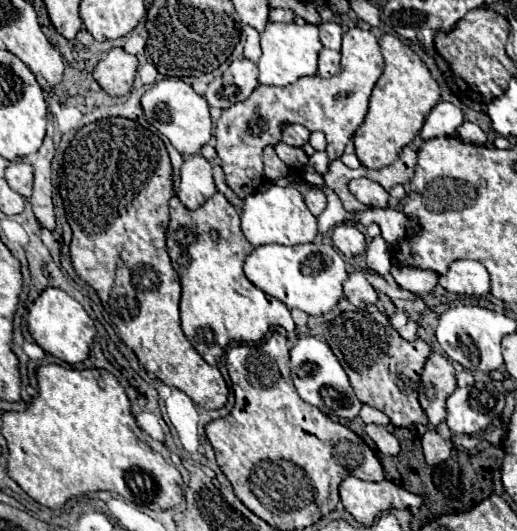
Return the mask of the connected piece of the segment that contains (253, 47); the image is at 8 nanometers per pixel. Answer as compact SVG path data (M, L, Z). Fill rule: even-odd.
M244 26L244 34L246 34L246 44L244 44L244 56L252 62L256 62L262 54L260 50L260 38L258 32L252 26Z

